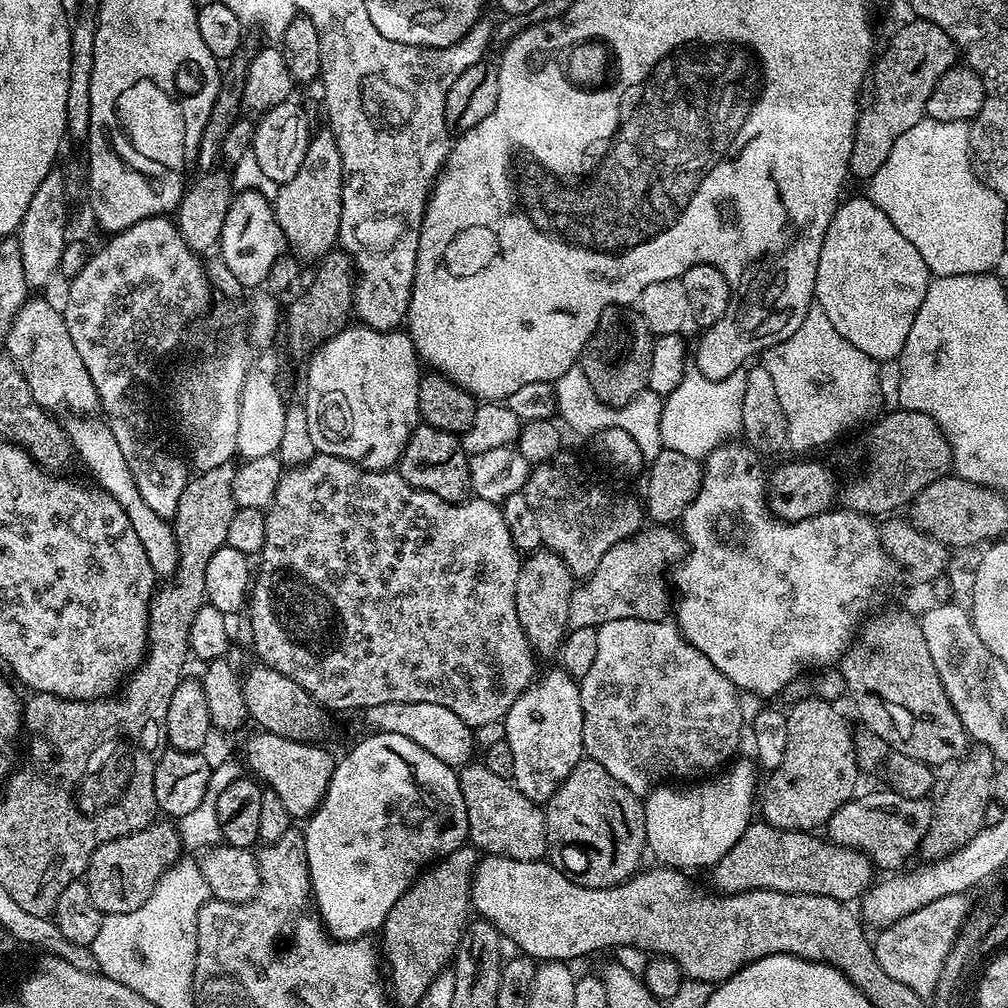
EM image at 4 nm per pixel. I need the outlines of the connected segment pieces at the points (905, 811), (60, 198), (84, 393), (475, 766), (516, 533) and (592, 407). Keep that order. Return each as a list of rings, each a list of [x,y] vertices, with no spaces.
[[[891,790],[883,791],[860,794],[845,802],[828,819],[826,836],[834,844],[865,852],[877,869],[900,870],[912,855],[919,853],[934,808],[927,799],[902,798]]]
[[[57,166],[42,178],[38,190],[34,190],[34,198],[30,198],[30,206],[26,206],[26,214],[22,214],[22,222],[14,233],[14,238],[22,254],[22,270],[26,272],[26,282],[29,289],[40,290],[43,284],[48,284],[59,273],[59,263],[68,233],[68,198],[64,194],[63,167]]]
[[[40,294],[24,301],[2,344],[8,357],[16,363],[18,370],[22,370],[38,406],[57,413],[69,408],[72,414],[92,414],[100,408],[100,399],[94,390],[94,382],[90,382],[90,373],[78,350],[74,350],[74,342],[70,342],[70,330],[66,330],[63,311],[55,308],[50,301],[43,300]]]
[[[469,762],[459,769],[460,789],[462,798],[466,802],[466,818],[468,819],[468,840],[481,853],[490,856],[505,856],[515,860],[538,860],[541,859],[550,845],[548,824],[544,820],[544,808],[526,794],[517,790],[516,785],[506,778],[498,778],[491,770],[486,770],[482,762]]]
[[[559,454],[544,464],[537,464],[531,469],[525,485],[520,490],[510,494],[502,503],[502,511],[506,518],[506,526],[521,553],[527,554],[537,550],[556,552],[571,568],[573,577],[586,578],[602,562],[602,554],[610,550],[627,536],[633,536],[640,531],[646,520],[646,513],[641,501],[632,496],[623,496],[620,492],[611,492],[603,488],[594,477],[572,456]]]
[[[577,364],[553,383],[557,415],[578,434],[597,435],[608,428],[620,428],[636,442],[642,459],[650,464],[663,448],[661,442],[661,416],[664,409],[663,395],[651,388],[639,391],[628,403],[620,408],[611,408],[601,402],[593,392],[590,380]]]

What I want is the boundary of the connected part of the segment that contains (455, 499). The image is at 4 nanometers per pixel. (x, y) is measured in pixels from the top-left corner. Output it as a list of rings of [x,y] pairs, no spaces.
[[[420,422],[412,429],[410,438],[402,450],[398,471],[402,478],[406,478],[406,482],[410,482],[410,486],[426,490],[430,494],[438,494],[438,498],[451,504],[459,504],[469,495],[471,489],[469,457],[457,433],[435,429],[434,426]]]

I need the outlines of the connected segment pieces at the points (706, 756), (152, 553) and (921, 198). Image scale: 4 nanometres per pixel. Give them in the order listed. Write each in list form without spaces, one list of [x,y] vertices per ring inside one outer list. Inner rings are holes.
[[[618,618],[614,622],[601,624],[596,629],[596,633],[598,634],[598,651],[594,657],[594,663],[590,665],[590,670],[586,670],[586,674],[579,677],[578,680],[582,698],[582,734],[584,735],[584,750],[587,759],[598,762],[598,766],[602,766],[602,770],[608,771],[614,778],[618,778],[618,782],[622,782],[622,786],[626,786],[626,790],[643,798],[652,789],[667,785],[669,782],[688,782],[693,778],[707,777],[709,774],[723,769],[737,755],[739,731],[742,727],[742,715],[739,710],[740,692],[732,685],[730,678],[726,678],[726,674],[718,671],[714,662],[710,662],[710,658],[706,658],[706,654],[699,652],[680,633],[680,629],[676,627],[675,623],[669,622],[667,619]]]
[[[72,418],[72,421],[67,421],[66,427],[73,453],[92,471],[91,479],[98,487],[110,494],[114,502],[122,506],[122,510],[126,510],[126,518],[130,518],[130,526],[134,526],[134,534],[138,534],[138,542],[142,542],[142,550],[146,550],[146,558],[150,558],[150,566],[156,571],[157,577],[175,577],[180,559],[171,523],[162,519],[154,510],[150,510],[150,506],[146,506],[142,494],[138,494],[134,474],[130,474],[130,465],[126,462],[118,441],[114,439],[114,434],[109,430],[107,423],[100,421],[99,424],[92,419],[96,418]]]
[[[922,119],[886,154],[878,174],[867,181],[868,199],[894,222],[894,230],[911,242],[914,250],[922,254],[929,273],[933,277],[953,276],[954,274],[978,274],[985,270],[995,269],[1000,260],[1000,204],[1001,197],[995,195],[976,179],[972,171],[972,159],[968,153],[968,124],[964,122],[938,122]]]

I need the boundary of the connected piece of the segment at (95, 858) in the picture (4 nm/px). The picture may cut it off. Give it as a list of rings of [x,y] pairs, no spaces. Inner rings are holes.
[[[172,822],[160,823],[148,824],[142,830],[122,838],[114,838],[98,846],[98,850],[94,850],[88,863],[86,883],[90,890],[90,898],[94,906],[98,906],[100,913],[113,916],[138,910],[142,902],[150,898],[158,878],[162,878],[164,871],[181,859],[182,833],[179,827]]]

